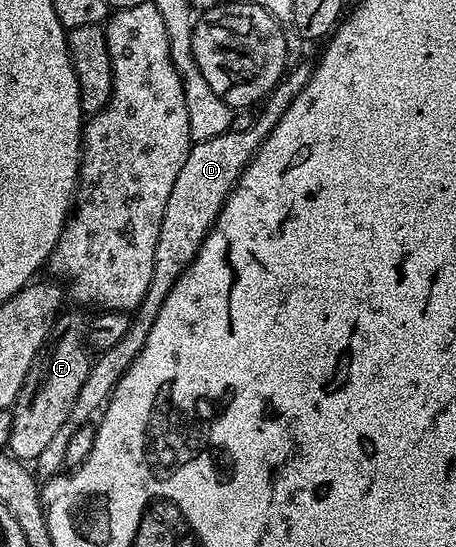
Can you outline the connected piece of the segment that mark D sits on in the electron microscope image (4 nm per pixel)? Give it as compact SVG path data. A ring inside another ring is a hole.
M305 61L299 62L298 64L300 65L295 68L293 66L283 74L282 80L278 82L277 87L273 89L263 102L261 106L261 109L263 109L259 113L256 121L248 129L244 131L231 129L225 132L224 135L218 135L214 139L202 140L191 144L188 158L185 159L184 165L176 177L175 186L172 187L172 192L168 197L164 220L161 223L160 236L156 243L156 254L153 259L152 283L149 284L148 291L141 304L138 306L137 310L133 312L129 329L124 333L123 338L116 343L115 347L103 350L91 364L89 377L84 381L80 389L80 394L76 397L74 408L69 412L67 424L71 428L75 429L82 425L87 425L94 419L92 418L94 413L96 412L96 415L105 406L106 401L109 400L110 394L114 391L115 383L122 377L124 370L132 364L136 355L143 349L143 345L147 341L148 332L152 329L156 315L159 314L159 309L163 305L164 298L167 297L168 291L174 286L175 279L194 261L199 247L202 246L203 239L210 232L214 221L222 210L222 205L226 201L227 195L230 194L234 186L236 186L237 181L241 177L241 173L246 169L246 165L251 158L254 157L255 151L259 149L264 139L275 129L276 123L283 118L285 111L292 103L292 99L307 85L312 67L310 63L306 64L304 62Z

